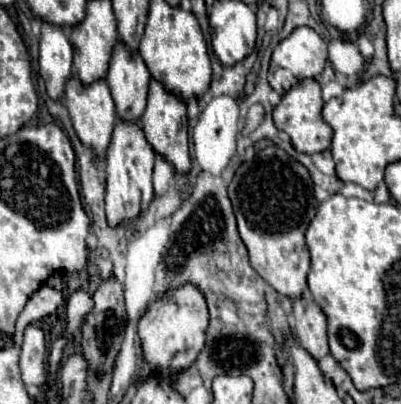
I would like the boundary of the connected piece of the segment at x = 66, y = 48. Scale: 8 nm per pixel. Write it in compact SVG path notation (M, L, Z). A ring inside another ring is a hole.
M43 22L39 48L41 78L45 80L49 98L59 102L63 100L65 84L73 74L73 46L69 44L67 34L61 28Z

